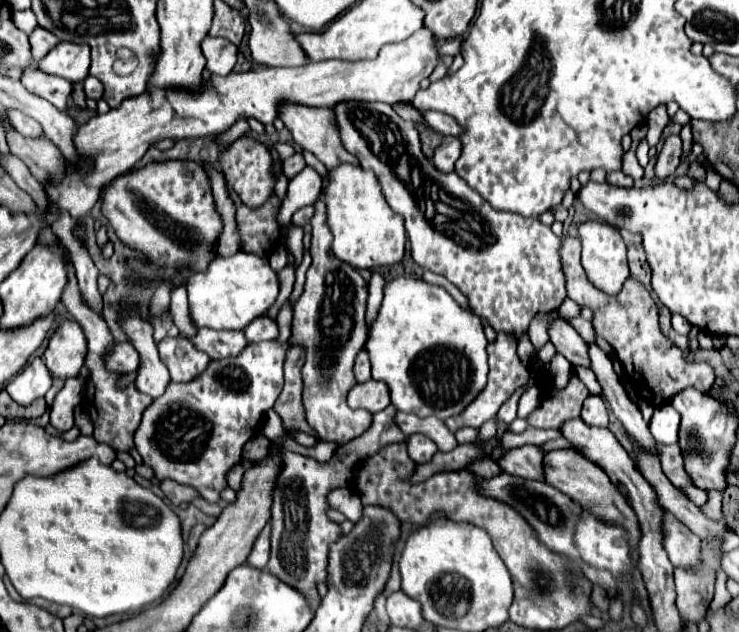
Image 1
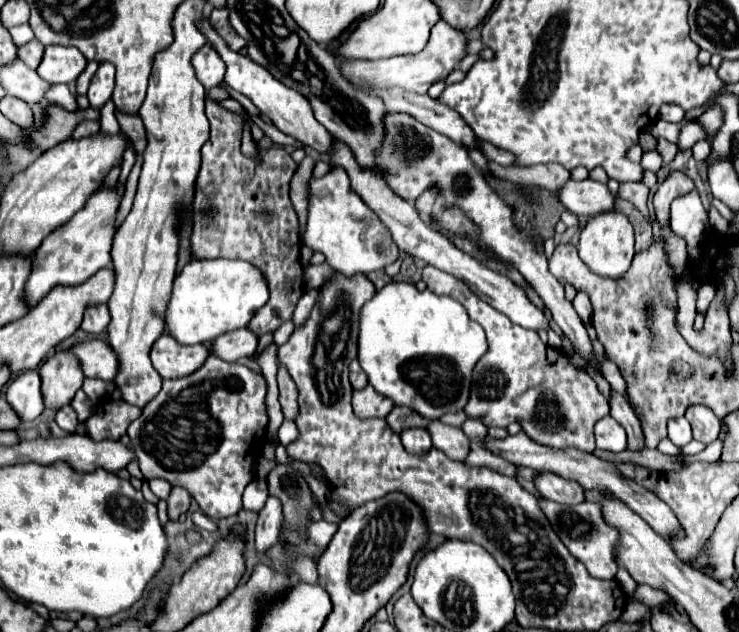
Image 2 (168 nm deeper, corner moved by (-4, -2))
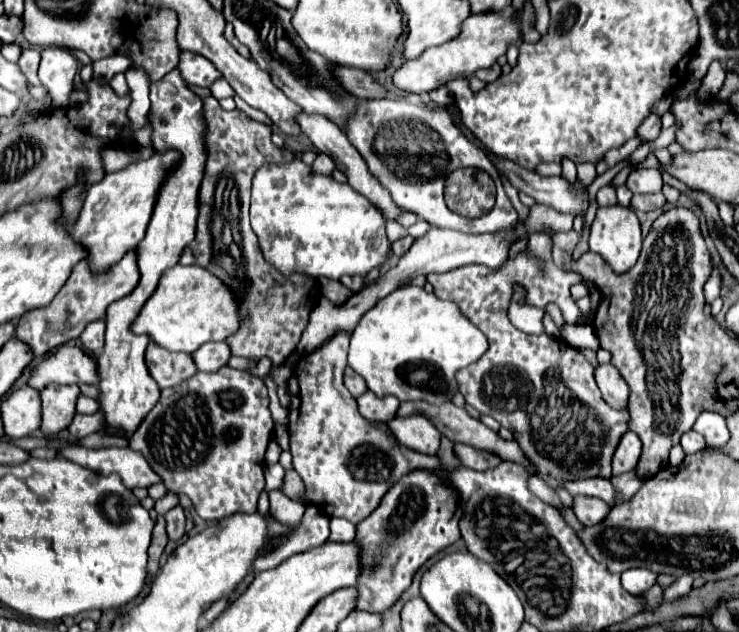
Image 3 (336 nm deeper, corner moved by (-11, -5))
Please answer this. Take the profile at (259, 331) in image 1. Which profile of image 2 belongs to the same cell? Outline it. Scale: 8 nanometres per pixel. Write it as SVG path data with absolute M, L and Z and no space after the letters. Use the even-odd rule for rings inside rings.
M239 328L233 332L227 332L225 336L217 336L211 340L211 356L217 356L225 362L237 362L249 356L255 356L257 348L257 336L249 332L247 328Z

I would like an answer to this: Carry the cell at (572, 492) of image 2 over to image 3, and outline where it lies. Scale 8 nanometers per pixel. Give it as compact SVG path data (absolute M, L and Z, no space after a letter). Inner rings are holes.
M576 495L572 511L582 525L592 525L592 523L600 523L600 519L604 519L604 515L610 511L610 507L596 497Z

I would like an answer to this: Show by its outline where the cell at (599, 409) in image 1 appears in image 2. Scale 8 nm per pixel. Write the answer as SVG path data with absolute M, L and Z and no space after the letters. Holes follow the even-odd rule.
M605 416L595 424L595 438L599 450L607 450L613 454L627 450L625 428L621 428L621 424L617 424L617 420L613 420L611 416Z

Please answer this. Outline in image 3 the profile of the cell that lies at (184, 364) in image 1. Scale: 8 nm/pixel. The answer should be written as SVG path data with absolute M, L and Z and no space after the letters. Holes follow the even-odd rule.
M158 343L148 345L146 365L162 389L188 381L198 371L192 355L176 355Z

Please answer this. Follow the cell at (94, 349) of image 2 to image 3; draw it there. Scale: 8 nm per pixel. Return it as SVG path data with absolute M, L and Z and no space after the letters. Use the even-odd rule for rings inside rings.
M58 347L56 353L52 353L32 371L32 377L28 381L28 385L36 389L44 389L48 383L100 383L96 357L86 353L82 347Z

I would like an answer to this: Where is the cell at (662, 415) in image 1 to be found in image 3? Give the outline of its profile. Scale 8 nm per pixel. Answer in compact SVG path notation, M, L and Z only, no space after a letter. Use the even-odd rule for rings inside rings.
M690 429L690 431L686 431L682 435L682 449L684 449L684 453L698 453L704 447L706 447L704 437L700 433L696 433L694 429Z

